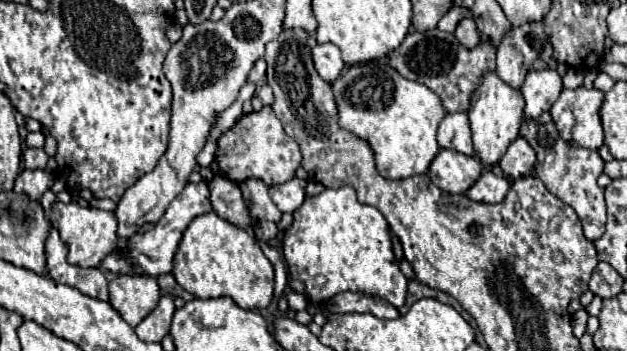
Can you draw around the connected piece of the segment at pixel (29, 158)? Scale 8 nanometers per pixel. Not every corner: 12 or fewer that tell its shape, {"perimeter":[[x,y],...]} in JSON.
{"perimeter":[[25,149],[27,169],[45,169],[49,157],[43,149]]}

